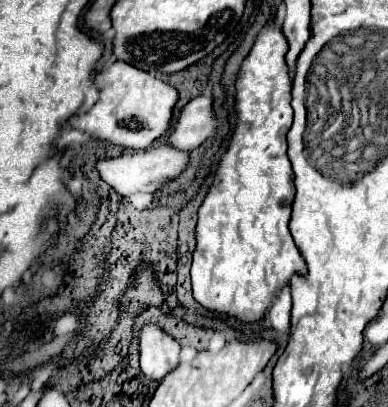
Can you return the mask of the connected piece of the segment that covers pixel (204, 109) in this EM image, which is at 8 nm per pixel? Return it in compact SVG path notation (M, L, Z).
M197 96L183 106L173 130L167 136L167 144L175 150L191 152L203 144L215 132L215 128L217 124L211 110L211 98Z

